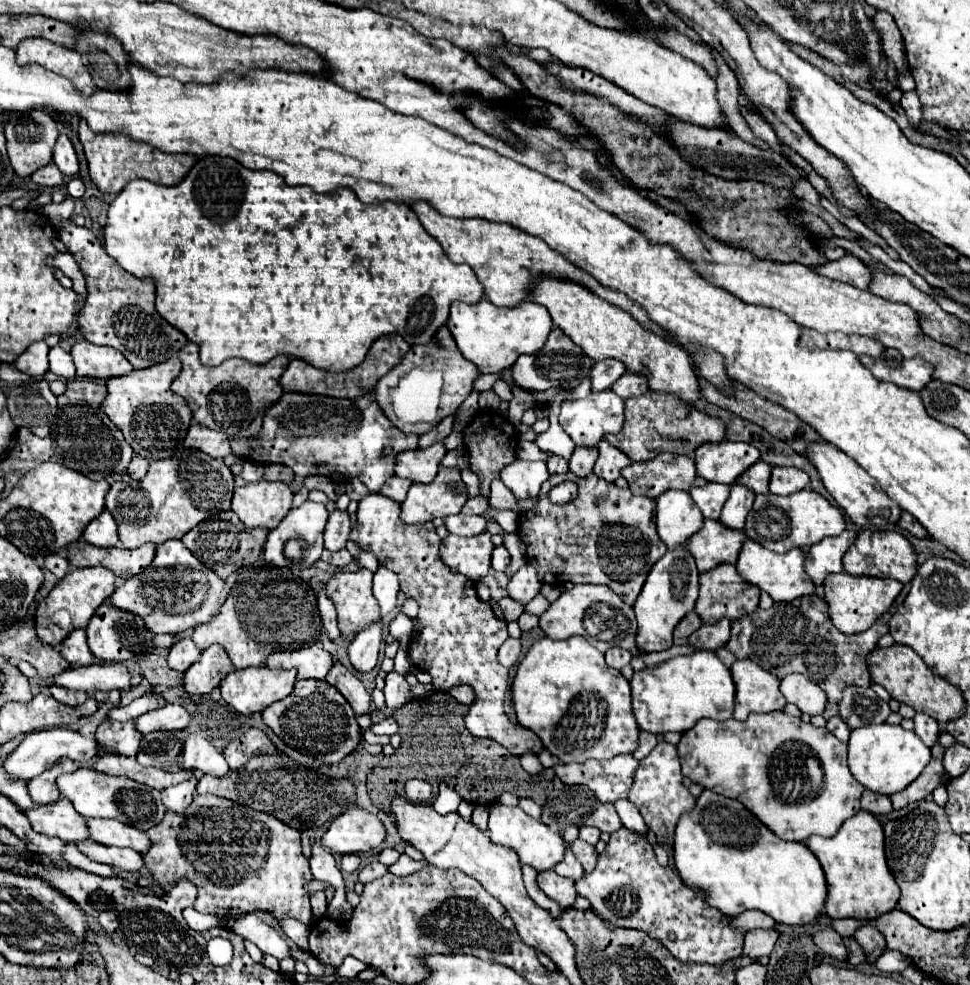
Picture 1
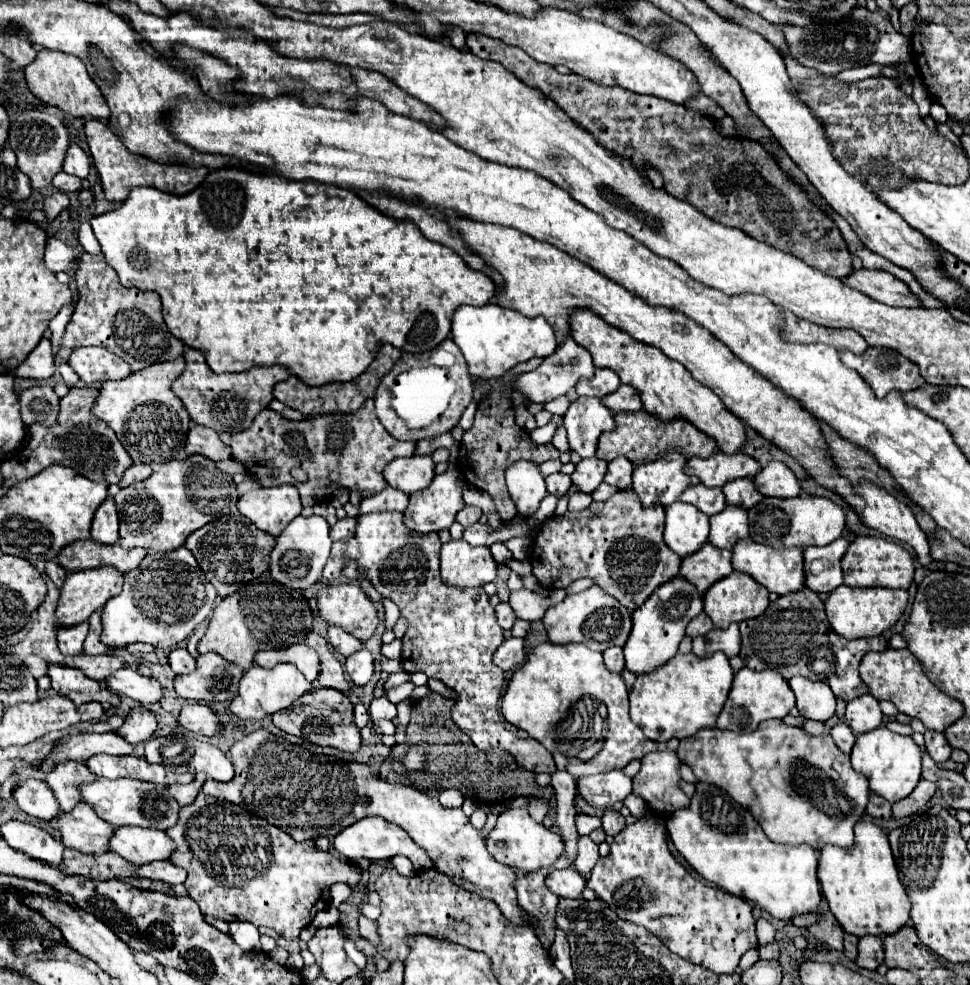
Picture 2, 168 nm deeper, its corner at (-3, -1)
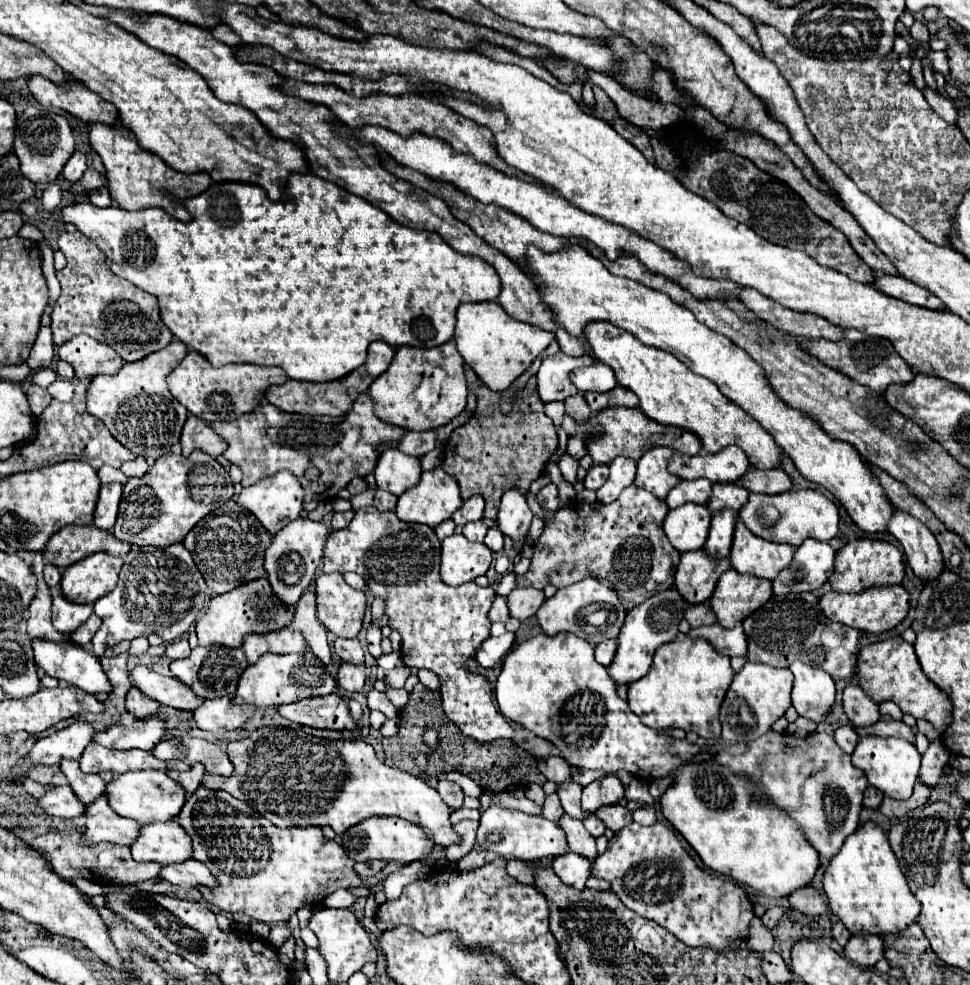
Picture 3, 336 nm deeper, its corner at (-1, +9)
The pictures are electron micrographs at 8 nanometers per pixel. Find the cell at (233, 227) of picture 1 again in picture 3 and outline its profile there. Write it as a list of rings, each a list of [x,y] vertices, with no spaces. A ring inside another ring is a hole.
[[[290,174],[284,190],[284,200],[270,200],[266,190],[258,188],[256,184],[246,182],[214,182],[206,192],[182,200],[184,208],[190,214],[190,222],[180,222],[174,216],[170,216],[162,208],[146,208],[138,212],[128,212],[120,206],[108,206],[98,208],[90,202],[78,202],[74,206],[66,206],[62,214],[56,214],[56,218],[62,218],[64,222],[76,224],[76,228],[92,238],[98,248],[106,254],[110,270],[130,280],[134,286],[142,288],[144,292],[150,292],[160,302],[160,316],[164,324],[172,330],[172,334],[182,340],[188,348],[200,352],[208,358],[208,362],[216,368],[230,364],[230,362],[248,362],[258,366],[278,366],[282,368],[288,378],[292,380],[310,380],[310,382],[330,382],[340,376],[350,374],[366,360],[366,350],[370,342],[384,340],[392,346],[420,346],[420,348],[432,348],[438,344],[444,344],[452,340],[454,334],[454,320],[456,320],[456,308],[462,302],[484,302],[484,300],[496,300],[500,290],[500,278],[496,270],[482,262],[482,258],[466,258],[464,254],[454,252],[438,234],[426,232],[426,230],[414,230],[408,226],[402,226],[394,222],[388,214],[366,202],[364,198],[350,194],[348,190],[336,186],[334,182],[328,182],[324,178],[318,178],[314,174]]]

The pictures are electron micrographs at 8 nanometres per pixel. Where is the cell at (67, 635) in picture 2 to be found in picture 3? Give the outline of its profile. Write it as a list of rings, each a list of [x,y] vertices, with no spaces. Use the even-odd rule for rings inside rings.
[[[62,592],[54,594],[52,600],[52,624],[62,634],[72,634],[80,624],[84,624],[92,614],[92,604],[74,606],[62,598]]]

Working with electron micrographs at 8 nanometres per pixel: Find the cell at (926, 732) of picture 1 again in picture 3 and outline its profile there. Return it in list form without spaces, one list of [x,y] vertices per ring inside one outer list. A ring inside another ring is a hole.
[[[940,738],[932,740],[928,750],[922,754],[922,768],[920,768],[920,780],[928,782],[928,786],[936,786],[938,778],[942,774],[942,768],[948,764],[948,750],[940,742]]]

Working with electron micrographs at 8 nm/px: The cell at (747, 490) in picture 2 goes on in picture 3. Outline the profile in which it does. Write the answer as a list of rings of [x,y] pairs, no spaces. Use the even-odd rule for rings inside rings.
[[[734,482],[714,484],[708,508],[710,510],[722,510],[722,506],[730,506],[732,510],[740,510],[746,504],[748,496],[750,496],[750,492]]]

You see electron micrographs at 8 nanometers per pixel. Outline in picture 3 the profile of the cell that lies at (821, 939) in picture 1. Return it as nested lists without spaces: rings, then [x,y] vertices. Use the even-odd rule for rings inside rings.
[[[806,886],[802,890],[796,890],[794,894],[790,894],[790,906],[806,916],[832,916],[832,912],[828,910],[824,898],[812,888],[812,886]]]

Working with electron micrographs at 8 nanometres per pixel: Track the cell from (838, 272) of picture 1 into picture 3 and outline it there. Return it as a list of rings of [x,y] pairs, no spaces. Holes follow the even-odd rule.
[[[876,274],[874,276],[874,282],[872,286],[880,292],[884,292],[886,296],[892,296],[892,298],[898,298],[898,300],[904,300],[908,304],[916,304],[916,306],[924,306],[924,308],[930,308],[930,310],[940,310],[940,308],[946,308],[942,306],[942,302],[938,302],[938,298],[934,294],[930,294],[926,288],[906,280],[904,276],[896,274],[896,276],[890,276],[890,274]]]

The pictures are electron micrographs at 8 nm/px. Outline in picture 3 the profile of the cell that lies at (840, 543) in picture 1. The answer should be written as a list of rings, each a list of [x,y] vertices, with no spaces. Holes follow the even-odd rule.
[[[814,538],[804,540],[792,564],[778,574],[774,584],[774,594],[790,594],[790,592],[808,592],[818,590],[834,572],[834,550],[828,542],[820,542]]]

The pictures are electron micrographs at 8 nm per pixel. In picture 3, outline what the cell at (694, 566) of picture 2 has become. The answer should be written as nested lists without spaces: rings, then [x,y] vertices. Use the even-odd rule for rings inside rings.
[[[706,550],[684,552],[684,554],[680,556],[680,564],[678,564],[678,570],[676,570],[676,588],[678,588],[678,592],[686,598],[686,602],[690,602],[690,604],[706,602],[706,600],[712,596],[720,574],[726,572],[726,570],[730,570],[730,560],[728,560],[728,558],[716,560],[716,558],[712,558]]]

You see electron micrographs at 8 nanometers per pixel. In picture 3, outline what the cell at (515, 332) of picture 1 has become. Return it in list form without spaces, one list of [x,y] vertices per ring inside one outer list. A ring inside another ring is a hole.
[[[468,302],[458,306],[454,342],[464,362],[478,374],[478,378],[492,390],[506,390],[532,362],[540,356],[554,334],[534,324],[514,320],[498,302]]]

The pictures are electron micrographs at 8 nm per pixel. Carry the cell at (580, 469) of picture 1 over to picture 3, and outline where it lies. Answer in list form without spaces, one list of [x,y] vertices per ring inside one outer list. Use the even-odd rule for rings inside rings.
[[[592,464],[586,472],[586,478],[584,478],[584,488],[590,488],[590,490],[598,490],[602,486],[602,482],[606,480],[606,474],[608,474],[608,466],[606,464]]]

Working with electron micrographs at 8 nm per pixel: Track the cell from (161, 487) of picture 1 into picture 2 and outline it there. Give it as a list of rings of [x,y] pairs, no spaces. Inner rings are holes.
[[[188,456],[186,460],[160,464],[148,480],[122,488],[114,500],[120,512],[118,544],[124,550],[140,546],[156,552],[172,552],[204,524],[230,514],[236,508],[238,494],[232,476],[220,472],[212,460],[204,456]]]

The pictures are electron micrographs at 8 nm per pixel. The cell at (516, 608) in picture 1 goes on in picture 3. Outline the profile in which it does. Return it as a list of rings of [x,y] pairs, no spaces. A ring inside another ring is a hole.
[[[496,596],[490,612],[488,612],[488,618],[492,622],[506,622],[510,618],[510,612],[508,612],[508,604],[506,604],[506,598],[504,596]]]

